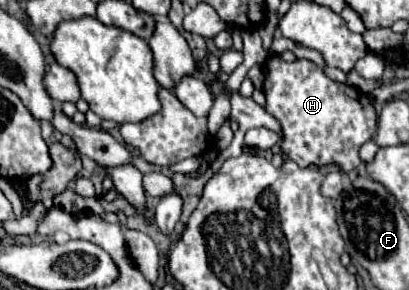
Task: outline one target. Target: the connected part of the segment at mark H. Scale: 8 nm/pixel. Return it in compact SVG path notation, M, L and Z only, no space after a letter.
M274 55L268 59L264 75L264 109L282 125L280 149L284 157L298 163L298 167L336 165L344 175L362 163L358 149L370 141L376 131L376 111L366 93L362 95L362 91L352 85L328 79L324 71L308 59L286 63Z

